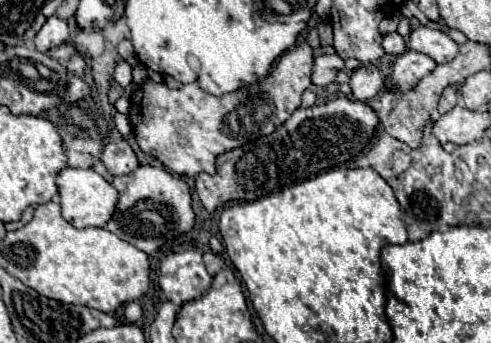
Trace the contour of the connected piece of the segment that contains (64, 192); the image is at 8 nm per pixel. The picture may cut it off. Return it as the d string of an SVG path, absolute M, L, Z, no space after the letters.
M64 168L56 180L60 190L60 206L62 216L76 228L88 228L88 226L104 226L110 216L114 214L116 202L118 202L118 190L106 182L98 172L92 168Z

